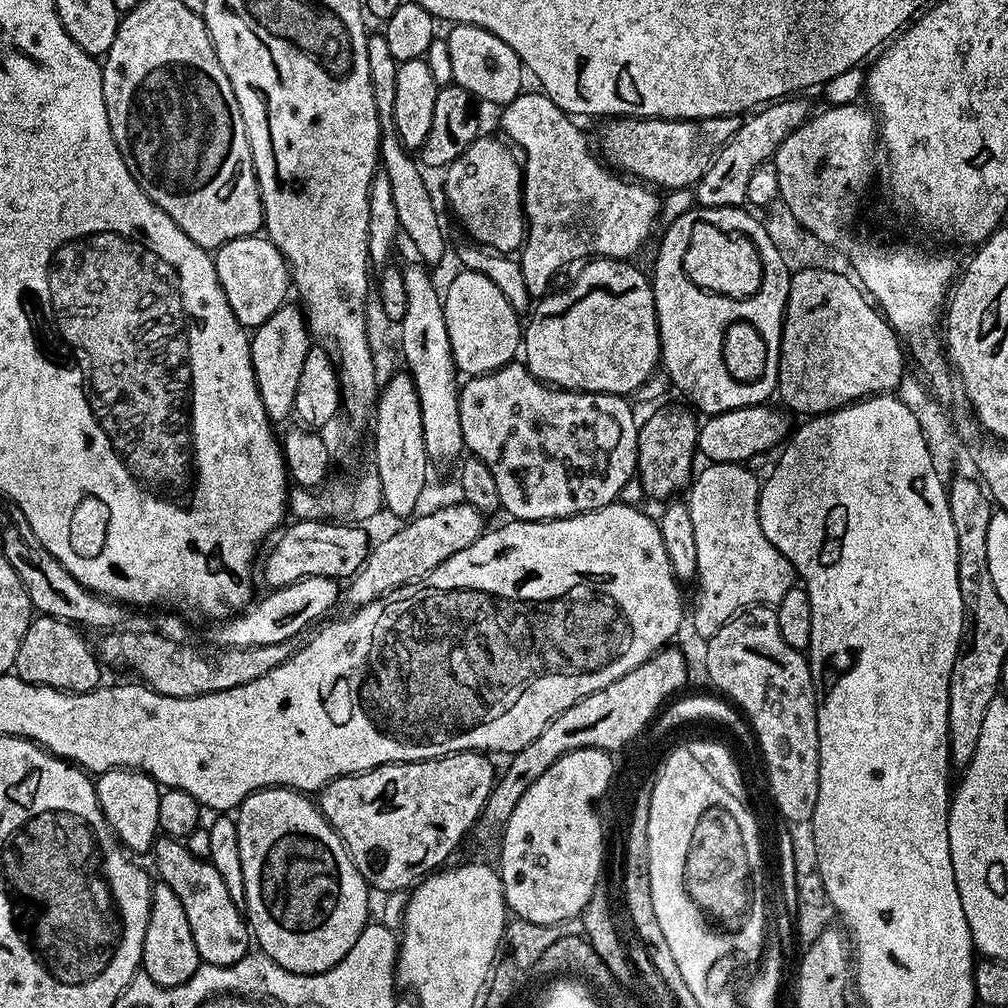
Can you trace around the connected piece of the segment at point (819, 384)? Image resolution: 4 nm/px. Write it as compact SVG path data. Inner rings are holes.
M809 267L800 272L791 273L792 281L788 291L788 305L784 311L784 329L780 339L780 379L778 381L778 396L781 396L796 412L805 412L805 417L819 416L825 412L832 412L835 408L842 408L846 404L854 404L858 400L864 400L868 396L879 396L891 393L900 384L904 376L904 360L906 352L902 347L902 341L888 321L884 319L879 308L862 291L861 285L852 276L831 273L830 270Z

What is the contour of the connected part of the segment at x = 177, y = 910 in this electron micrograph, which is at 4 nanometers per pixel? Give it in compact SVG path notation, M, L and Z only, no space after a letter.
M160 882L152 889L151 912L143 940L141 969L150 974L154 982L164 988L172 988L192 977L194 970L201 964L198 948L194 943L186 910L178 899L178 894L168 884Z

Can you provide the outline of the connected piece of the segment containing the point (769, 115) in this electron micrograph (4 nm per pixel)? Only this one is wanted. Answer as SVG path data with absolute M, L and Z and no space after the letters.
M785 98L769 103L741 123L734 138L730 138L727 146L720 151L710 170L706 170L703 178L694 185L694 200L699 207L738 208L747 201L747 187L750 186L751 176L761 165L775 157L780 143L794 129L810 119L808 104L800 99L804 98Z

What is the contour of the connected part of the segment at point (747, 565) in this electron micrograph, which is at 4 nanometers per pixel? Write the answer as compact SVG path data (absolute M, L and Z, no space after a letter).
M709 463L691 481L686 498L694 541L700 586L690 624L700 636L711 639L726 621L750 607L775 606L795 585L795 568L762 533L757 504L761 481L745 465Z

